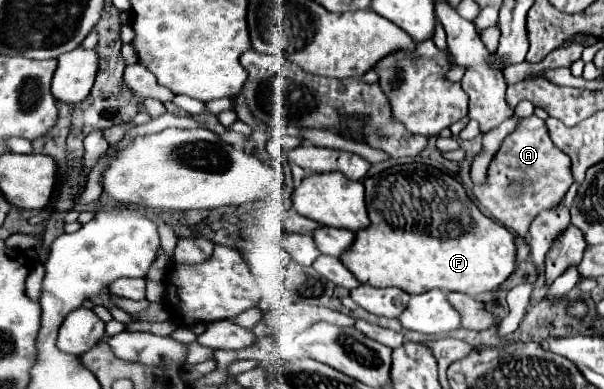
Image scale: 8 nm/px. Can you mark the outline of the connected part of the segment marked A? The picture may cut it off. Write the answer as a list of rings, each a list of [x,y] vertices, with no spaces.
[[[532,115],[528,119],[522,119],[520,127],[502,141],[502,147],[488,167],[486,185],[476,185],[474,195],[492,213],[494,219],[498,219],[510,231],[518,233],[516,259],[528,261],[530,245],[526,243],[526,235],[532,219],[546,209],[556,209],[566,197],[570,185],[570,157],[554,147],[548,137],[546,123]]]

